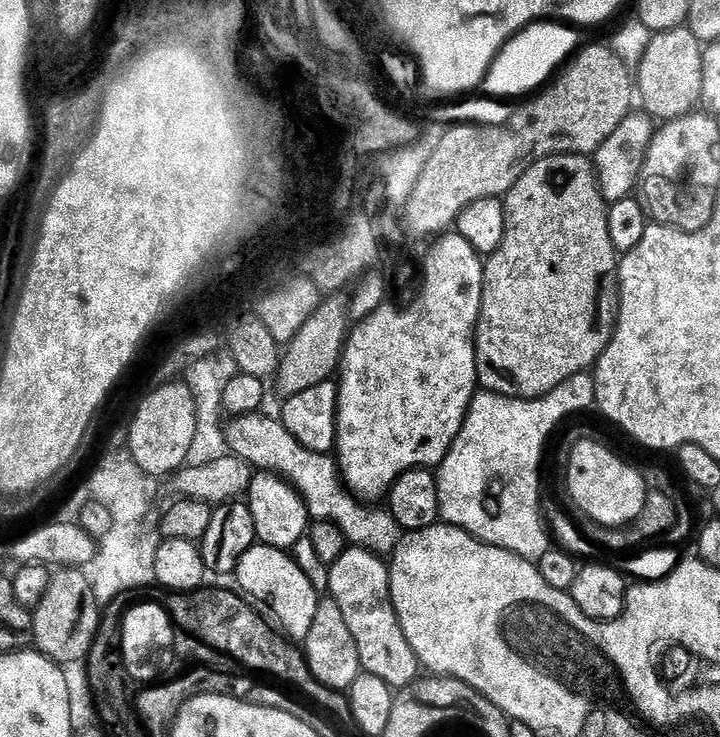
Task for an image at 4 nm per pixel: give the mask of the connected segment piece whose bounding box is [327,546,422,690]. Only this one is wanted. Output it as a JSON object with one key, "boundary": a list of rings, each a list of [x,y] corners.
{"boundary":[[[350,546],[327,569],[330,596],[342,610],[346,627],[357,643],[358,658],[363,671],[382,678],[393,690],[416,683],[422,672],[420,660],[400,629],[390,594],[388,564],[375,552]]]}

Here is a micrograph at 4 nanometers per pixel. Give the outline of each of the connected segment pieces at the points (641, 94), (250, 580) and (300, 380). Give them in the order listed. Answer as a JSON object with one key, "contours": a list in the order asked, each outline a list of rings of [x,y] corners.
{"contours":[[[[687,26],[653,35],[646,54],[636,65],[634,84],[643,111],[654,120],[678,120],[701,101],[703,45]]],[[[257,542],[252,545],[250,550],[246,550],[246,554],[242,554],[234,573],[234,579],[240,583],[241,589],[239,588],[239,591],[245,597],[251,598],[257,605],[265,604],[272,611],[273,617],[271,616],[271,619],[279,625],[283,635],[293,642],[304,642],[310,633],[310,626],[314,623],[315,612],[319,608],[321,597],[319,595],[316,596],[316,588],[312,585],[311,578],[288,556],[291,555],[283,548],[271,548]]],[[[344,292],[327,295],[318,308],[301,321],[293,339],[285,345],[276,373],[276,387],[282,397],[310,390],[337,373],[352,324],[348,320],[348,316],[352,314],[352,300],[346,295]]]]}

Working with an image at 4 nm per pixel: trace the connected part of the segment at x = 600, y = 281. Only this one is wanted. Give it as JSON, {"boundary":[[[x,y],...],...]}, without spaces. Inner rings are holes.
{"boundary":[[[547,156],[534,162],[514,182],[507,196],[503,197],[506,210],[506,234],[502,238],[502,246],[487,257],[484,265],[484,293],[480,307],[480,321],[476,323],[476,378],[481,389],[497,392],[503,396],[513,396],[523,400],[533,400],[544,396],[551,388],[558,387],[566,378],[576,372],[591,369],[600,355],[612,340],[614,327],[614,300],[608,295],[614,292],[614,273],[618,268],[618,253],[610,240],[610,232],[605,227],[609,205],[601,201],[598,193],[600,187],[596,181],[596,170],[593,161],[587,156]],[[524,224],[536,224],[536,232],[528,232],[528,236],[536,236],[536,240],[528,240],[528,244],[536,244],[536,292],[532,292],[532,300],[524,300]]]}

